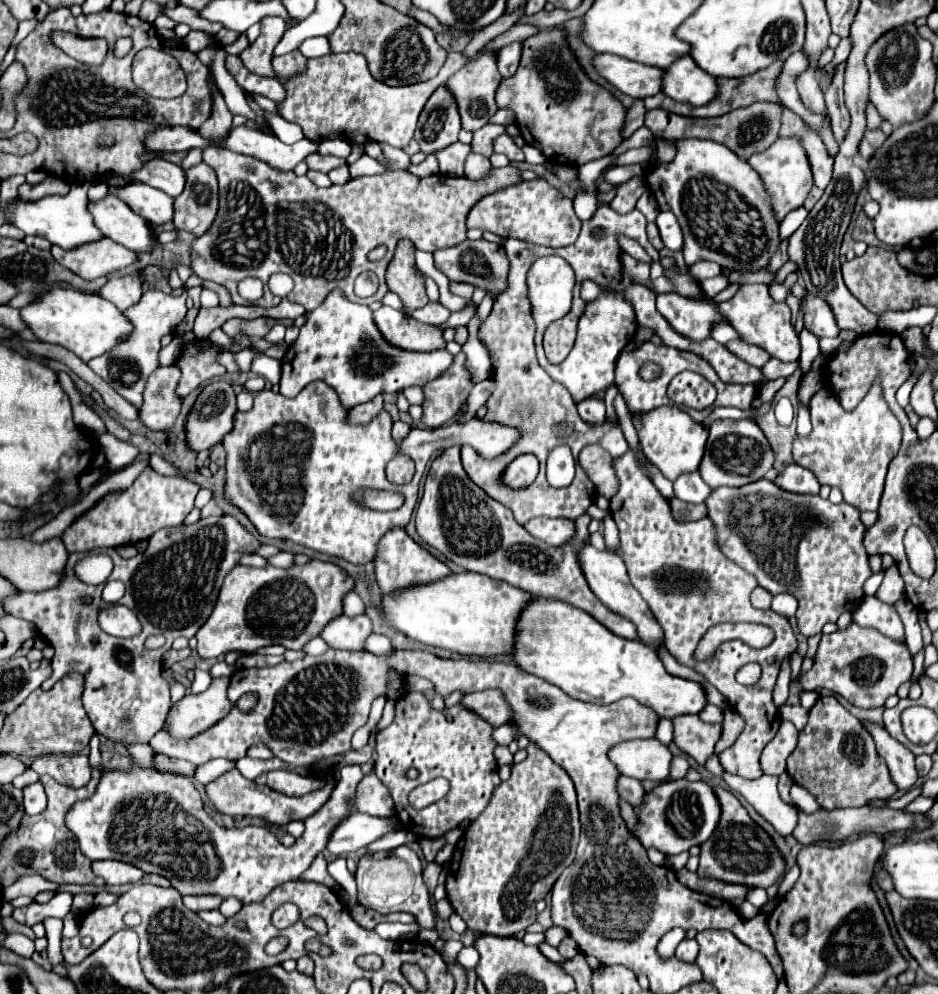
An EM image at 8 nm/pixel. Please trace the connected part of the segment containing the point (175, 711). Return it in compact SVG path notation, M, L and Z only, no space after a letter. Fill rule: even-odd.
M228 677L212 679L210 687L200 695L186 695L178 703L172 705L170 717L166 719L166 727L174 737L194 737L216 725L220 717L230 711L230 701L226 697Z

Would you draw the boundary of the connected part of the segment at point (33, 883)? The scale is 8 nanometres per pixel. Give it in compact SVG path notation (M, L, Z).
M26 875L26 877L20 877L16 883L12 883L10 887L4 889L4 899L12 901L12 899L16 899L20 895L36 897L42 891L58 891L58 889L60 889L58 883L46 881L40 875Z

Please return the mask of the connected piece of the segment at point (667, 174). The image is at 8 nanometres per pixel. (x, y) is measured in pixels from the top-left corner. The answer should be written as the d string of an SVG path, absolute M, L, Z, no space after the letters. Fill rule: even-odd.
M678 139L670 141L676 147L676 157L670 163L656 163L646 175L648 189L656 195L658 207L662 211L670 209L684 233L684 259L686 263L696 261L716 261L720 267L736 267L738 271L762 269L770 257L776 253L778 223L770 217L770 205L766 205L766 193L762 193L762 181L748 161L734 155L726 145L714 143L710 139Z

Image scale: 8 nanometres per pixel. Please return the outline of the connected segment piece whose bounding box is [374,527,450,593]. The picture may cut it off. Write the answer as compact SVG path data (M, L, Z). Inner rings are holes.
M404 527L400 529L390 529L378 543L376 547L376 557L374 557L374 573L376 573L376 583L384 593L390 593L390 589L402 589L402 585L416 585L422 581L438 581L438 577L446 577L450 569L438 561L434 555L430 555L424 547L420 547Z

